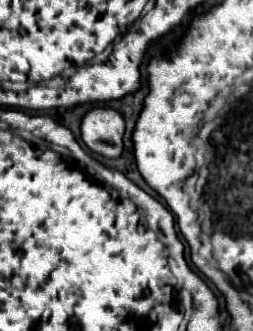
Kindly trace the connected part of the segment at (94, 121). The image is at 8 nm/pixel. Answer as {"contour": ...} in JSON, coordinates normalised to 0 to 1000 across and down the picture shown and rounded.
{"contour":[[[364,323],[316,372],[316,414],[340,444],[411,474],[474,474],[490,360],[443,323]]]}

